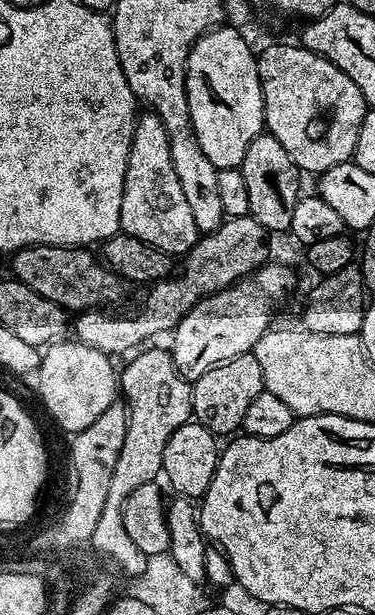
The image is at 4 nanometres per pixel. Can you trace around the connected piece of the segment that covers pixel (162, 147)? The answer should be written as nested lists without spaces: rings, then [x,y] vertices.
[[[144,114],[139,116],[136,138],[132,140],[132,152],[124,182],[124,213],[120,216],[120,231],[142,241],[148,247],[156,247],[169,257],[184,257],[198,238],[194,213],[190,213],[182,185],[178,185],[168,130],[157,115]]]

